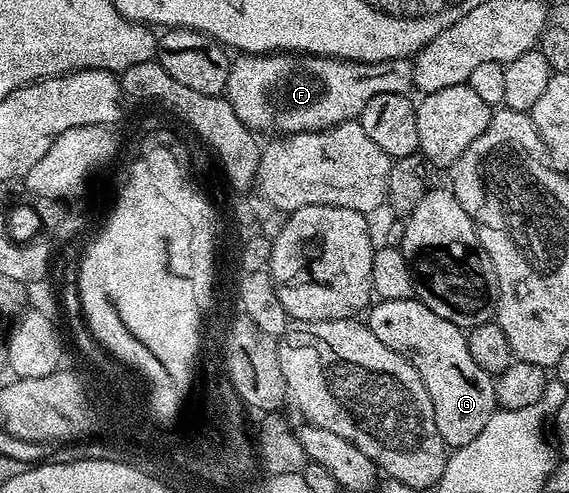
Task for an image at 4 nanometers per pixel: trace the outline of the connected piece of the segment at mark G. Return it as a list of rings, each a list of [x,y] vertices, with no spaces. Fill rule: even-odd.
[[[415,297],[381,299],[371,304],[367,315],[366,326],[370,333],[374,333],[374,337],[378,337],[382,345],[394,349],[394,353],[398,353],[403,359],[408,359],[410,365],[414,365],[418,377],[422,377],[422,385],[426,385],[426,393],[430,393],[430,401],[434,405],[434,421],[438,425],[438,433],[445,445],[452,449],[470,445],[470,441],[474,441],[474,437],[478,437],[478,433],[486,429],[490,417],[498,410],[498,404],[496,380],[493,375],[486,373],[486,369],[481,369],[474,362],[474,357],[470,357],[467,334],[458,325],[446,321],[446,317],[438,317],[434,309]]]

